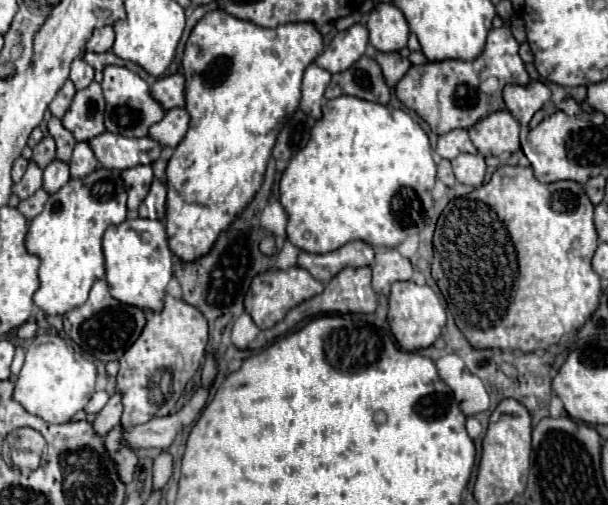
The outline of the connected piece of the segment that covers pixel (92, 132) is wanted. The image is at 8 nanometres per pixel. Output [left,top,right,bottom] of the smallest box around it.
[62,82,106,140]

